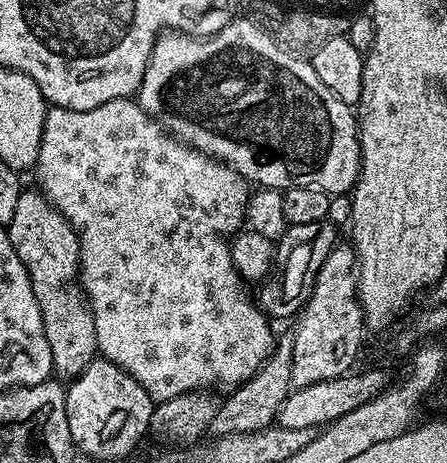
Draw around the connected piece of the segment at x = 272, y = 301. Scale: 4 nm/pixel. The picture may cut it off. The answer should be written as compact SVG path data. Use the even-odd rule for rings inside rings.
M326 219L319 223L306 225L290 225L285 230L283 245L289 250L285 253L285 270L281 273L281 285L273 289L273 294L265 293L259 297L259 304L266 310L270 318L289 317L300 314L313 294L313 286L317 283L317 273L323 267L330 251L339 244L337 229L332 220Z

